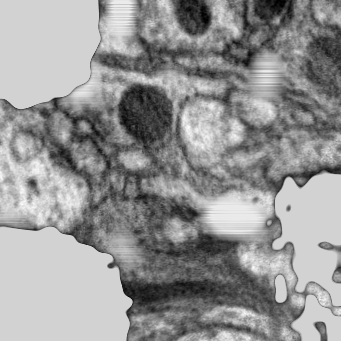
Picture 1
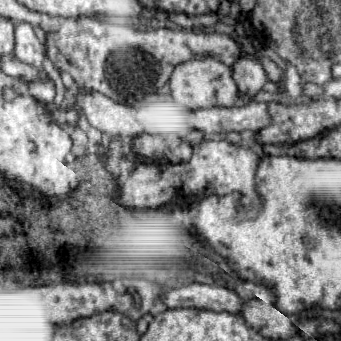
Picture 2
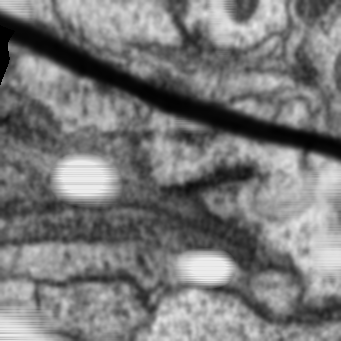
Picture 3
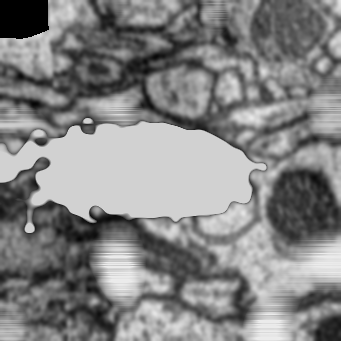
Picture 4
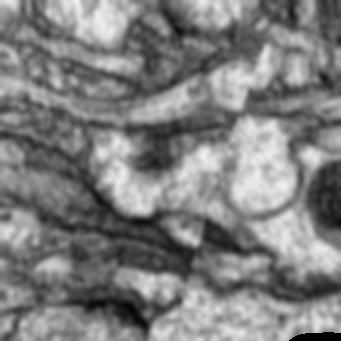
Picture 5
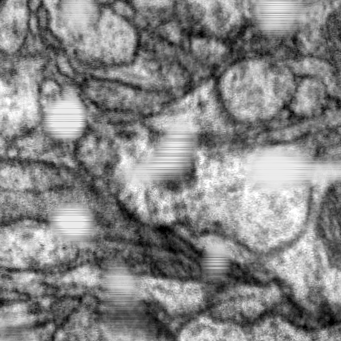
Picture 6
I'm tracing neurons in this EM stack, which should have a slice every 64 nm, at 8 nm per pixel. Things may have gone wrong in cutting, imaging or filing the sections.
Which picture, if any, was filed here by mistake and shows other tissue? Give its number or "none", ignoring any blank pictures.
none

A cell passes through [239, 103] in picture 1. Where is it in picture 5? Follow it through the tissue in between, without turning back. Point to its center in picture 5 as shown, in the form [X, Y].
[298, 70]

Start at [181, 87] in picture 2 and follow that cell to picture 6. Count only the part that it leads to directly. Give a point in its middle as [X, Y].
[256, 90]

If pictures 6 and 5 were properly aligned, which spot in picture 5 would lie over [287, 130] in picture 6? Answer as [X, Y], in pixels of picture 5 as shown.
[282, 103]

